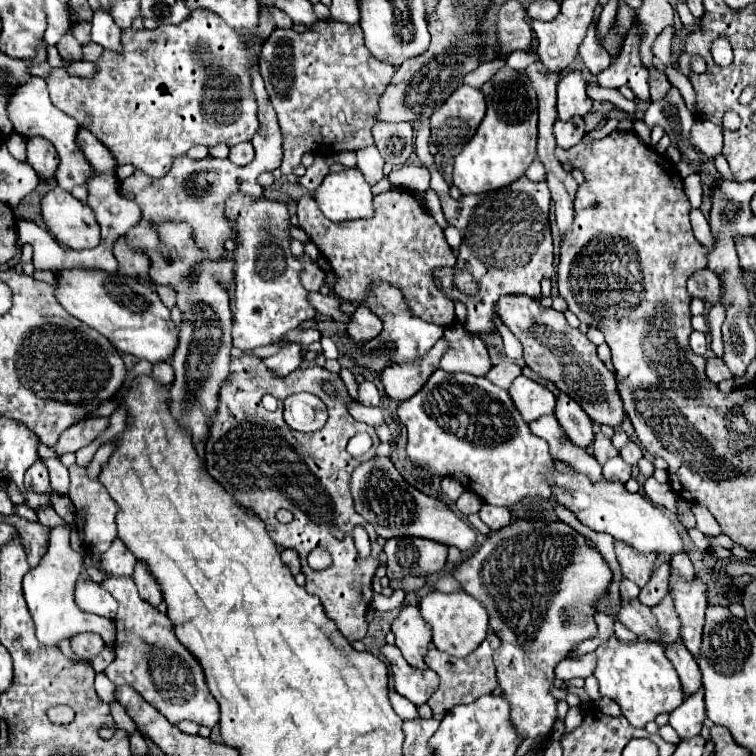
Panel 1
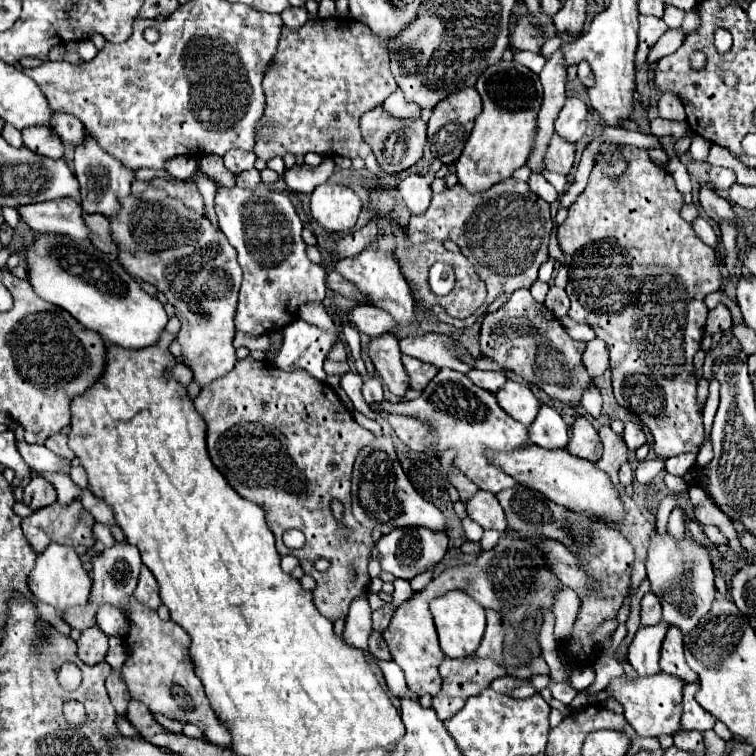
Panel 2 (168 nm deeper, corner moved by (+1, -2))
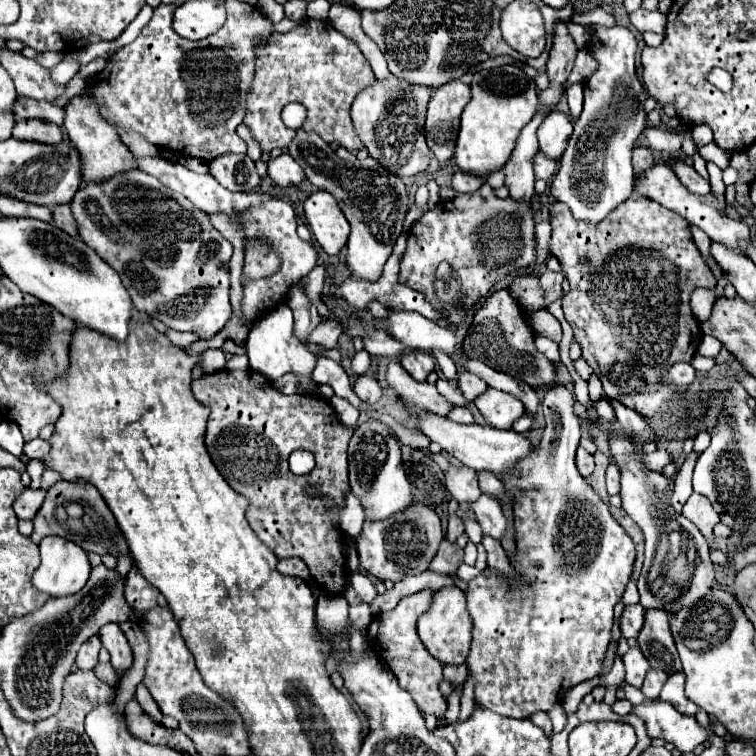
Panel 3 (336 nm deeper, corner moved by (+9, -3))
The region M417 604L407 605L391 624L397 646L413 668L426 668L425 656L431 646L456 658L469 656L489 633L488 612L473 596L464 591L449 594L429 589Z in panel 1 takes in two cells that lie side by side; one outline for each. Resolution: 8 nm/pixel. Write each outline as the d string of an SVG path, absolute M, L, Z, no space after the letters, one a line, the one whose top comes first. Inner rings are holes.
M429 589L417 603L423 619L431 625L432 646L456 658L469 656L489 633L488 612L473 596L464 591L449 594Z
M407 605L391 624L397 646L413 668L426 668L425 656L432 646L431 625L423 619L419 605Z

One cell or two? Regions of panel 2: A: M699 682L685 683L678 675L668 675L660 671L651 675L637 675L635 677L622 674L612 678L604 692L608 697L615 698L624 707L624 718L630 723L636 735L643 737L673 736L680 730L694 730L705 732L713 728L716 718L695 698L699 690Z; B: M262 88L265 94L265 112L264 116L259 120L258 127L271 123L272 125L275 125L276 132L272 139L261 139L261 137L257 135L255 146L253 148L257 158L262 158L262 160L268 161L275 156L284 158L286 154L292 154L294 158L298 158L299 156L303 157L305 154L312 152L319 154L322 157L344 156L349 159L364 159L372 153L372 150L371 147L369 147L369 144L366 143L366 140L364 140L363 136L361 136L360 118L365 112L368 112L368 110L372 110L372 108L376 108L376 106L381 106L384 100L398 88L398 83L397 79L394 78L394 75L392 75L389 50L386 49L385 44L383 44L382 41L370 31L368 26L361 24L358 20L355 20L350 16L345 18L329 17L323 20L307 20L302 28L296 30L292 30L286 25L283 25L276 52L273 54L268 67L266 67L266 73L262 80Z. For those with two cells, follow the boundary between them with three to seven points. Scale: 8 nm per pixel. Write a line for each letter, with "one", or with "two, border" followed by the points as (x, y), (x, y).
A: two, border (685, 683), (680, 698), (682, 710), (679, 725), (681, 729)
B: one

